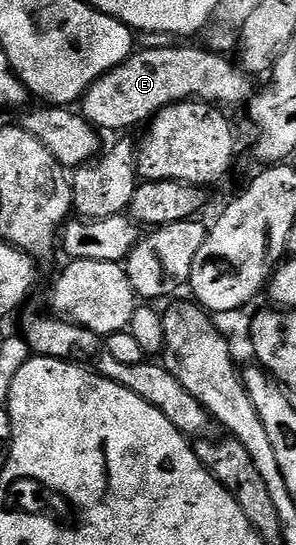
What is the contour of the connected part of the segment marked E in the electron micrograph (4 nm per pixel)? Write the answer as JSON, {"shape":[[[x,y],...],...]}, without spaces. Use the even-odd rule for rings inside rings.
{"shape":[[[171,44],[154,50],[138,49],[130,54],[123,64],[111,68],[111,72],[99,76],[99,80],[91,84],[79,103],[80,113],[98,131],[106,132],[129,130],[132,126],[144,127],[160,110],[176,102],[200,100],[229,107],[236,102],[245,104],[250,101],[255,87],[249,83],[252,82],[250,75],[240,65],[200,45],[185,45],[189,44]]]}

